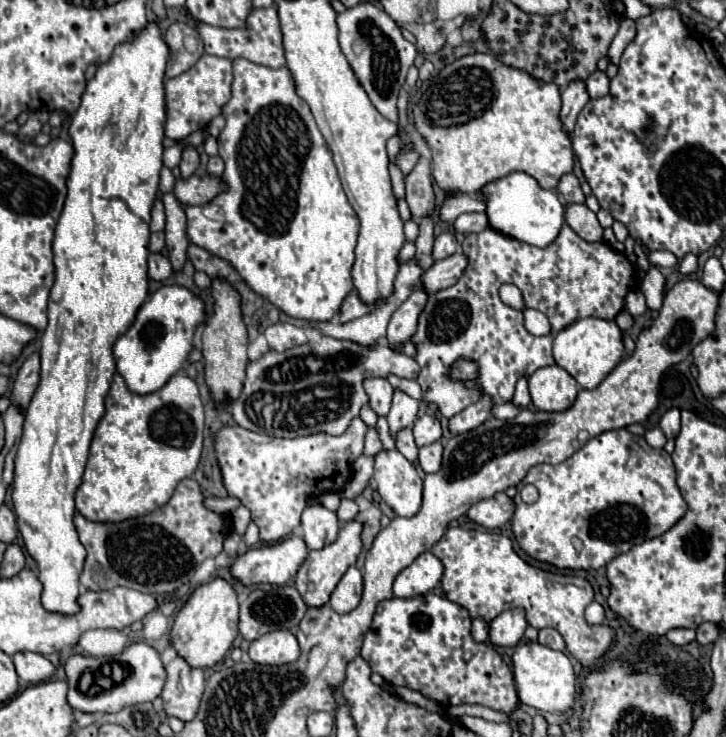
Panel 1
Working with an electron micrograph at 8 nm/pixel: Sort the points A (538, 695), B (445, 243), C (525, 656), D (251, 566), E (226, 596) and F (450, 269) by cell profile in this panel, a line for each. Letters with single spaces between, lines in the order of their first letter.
A C
B
D
E
F

